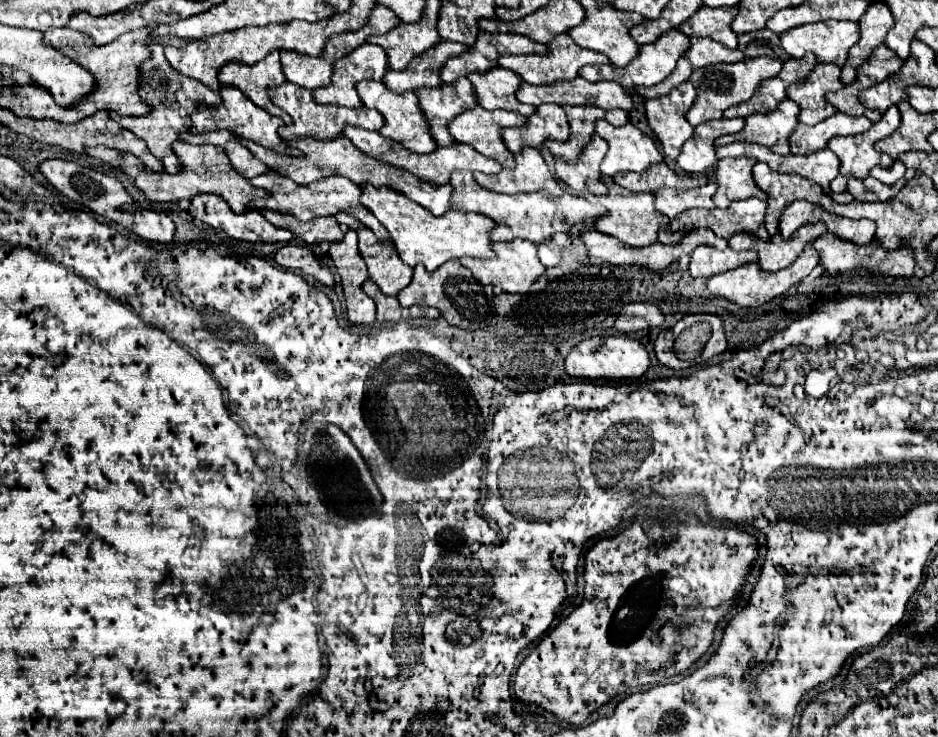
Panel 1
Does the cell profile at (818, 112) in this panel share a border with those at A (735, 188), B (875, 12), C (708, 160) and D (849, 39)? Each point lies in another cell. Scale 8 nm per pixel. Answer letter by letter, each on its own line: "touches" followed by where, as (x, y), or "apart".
A: apart
B: touches (840, 76)
C: apart
D: touches (831, 62)

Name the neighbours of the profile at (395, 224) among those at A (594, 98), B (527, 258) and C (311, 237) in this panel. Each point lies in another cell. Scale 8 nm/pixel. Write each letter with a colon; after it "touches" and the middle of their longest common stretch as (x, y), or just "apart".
A: apart
B: touches (480, 258)
C: apart

